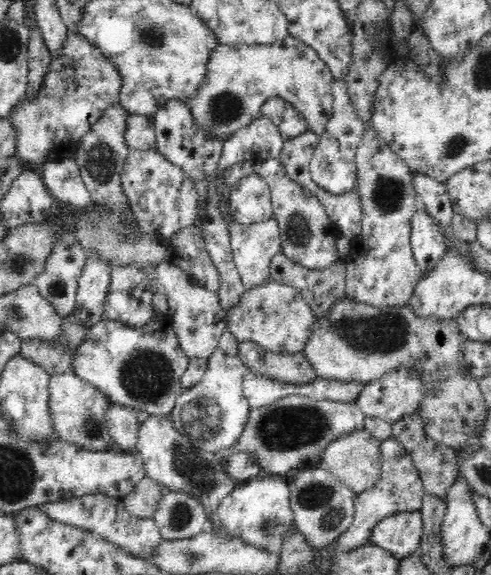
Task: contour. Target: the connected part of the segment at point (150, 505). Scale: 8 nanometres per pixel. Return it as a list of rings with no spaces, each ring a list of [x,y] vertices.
[[[142,478],[134,488],[122,497],[124,508],[132,515],[140,519],[154,517],[158,501],[164,494],[162,485],[152,478]]]

